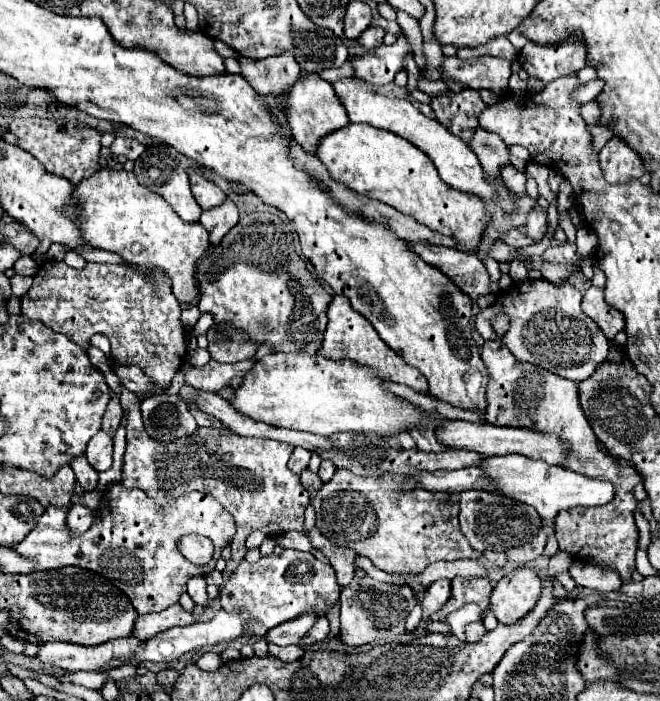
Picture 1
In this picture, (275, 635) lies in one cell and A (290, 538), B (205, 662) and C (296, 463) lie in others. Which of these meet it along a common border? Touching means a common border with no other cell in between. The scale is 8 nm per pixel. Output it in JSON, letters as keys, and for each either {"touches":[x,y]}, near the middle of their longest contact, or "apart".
{"A":"apart","B":"apart","C":"apart"}

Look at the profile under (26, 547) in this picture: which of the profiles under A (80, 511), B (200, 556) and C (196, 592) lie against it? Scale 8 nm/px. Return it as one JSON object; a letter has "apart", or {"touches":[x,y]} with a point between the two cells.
{"A":{"touches":[69,526]},"B":{"touches":[186,557]},"C":{"touches":[189,578]}}

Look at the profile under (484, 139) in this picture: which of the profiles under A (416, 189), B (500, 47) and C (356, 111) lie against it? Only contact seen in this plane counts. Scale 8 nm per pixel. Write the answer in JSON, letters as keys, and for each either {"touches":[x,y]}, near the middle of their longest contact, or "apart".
{"A":"apart","B":"apart","C":{"touches":[481,164]}}

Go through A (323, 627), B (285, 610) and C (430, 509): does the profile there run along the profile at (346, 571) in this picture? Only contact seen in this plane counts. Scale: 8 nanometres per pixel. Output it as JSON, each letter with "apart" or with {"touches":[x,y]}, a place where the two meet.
{"A":"apart","B":{"touches":[335,574]},"C":{"touches":[333,542]}}

